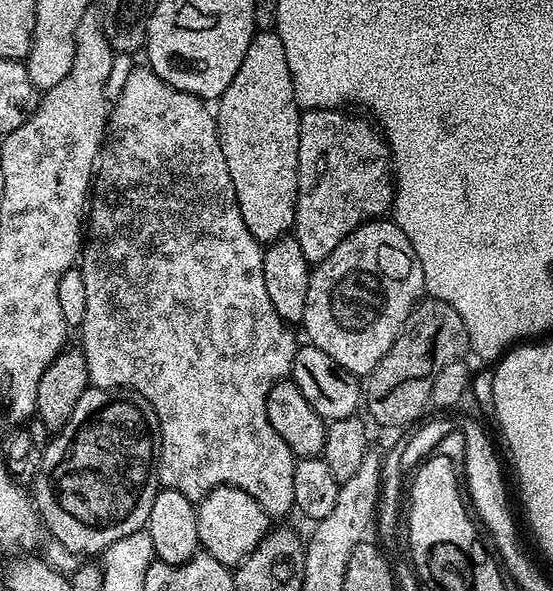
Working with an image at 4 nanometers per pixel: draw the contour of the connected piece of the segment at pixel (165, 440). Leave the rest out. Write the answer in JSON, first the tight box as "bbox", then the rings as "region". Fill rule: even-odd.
{"bbox":[80,65,300,517],"region":[[[135,65],[129,73],[126,82],[124,83],[123,91],[120,92],[117,98],[113,100],[112,106],[108,111],[108,151],[110,147],[110,156],[101,164],[100,170],[97,172],[96,178],[92,183],[93,198],[88,203],[88,235],[84,246],[80,252],[80,270],[84,277],[84,294],[88,297],[88,310],[84,312],[84,321],[80,328],[82,340],[80,346],[84,357],[86,358],[86,368],[90,374],[91,384],[95,387],[108,387],[111,389],[130,389],[139,391],[144,398],[149,401],[154,407],[154,412],[158,415],[158,433],[160,436],[160,450],[156,455],[156,470],[158,473],[159,484],[167,491],[179,491],[184,493],[184,497],[188,497],[191,501],[197,501],[205,497],[205,495],[213,487],[235,487],[244,493],[248,493],[248,497],[252,497],[262,506],[262,510],[271,517],[277,515],[286,515],[289,511],[295,510],[294,494],[292,493],[292,477],[294,476],[294,464],[296,457],[288,449],[288,445],[284,445],[284,441],[280,441],[280,437],[276,433],[276,429],[272,429],[272,425],[268,421],[268,413],[266,412],[266,402],[268,401],[268,393],[272,389],[272,385],[279,383],[281,379],[287,378],[294,370],[294,358],[298,352],[300,343],[299,340],[294,340],[291,324],[286,323],[280,313],[276,313],[276,305],[272,305],[272,297],[268,297],[268,288],[264,285],[264,261],[262,253],[264,250],[263,244],[259,243],[256,237],[252,237],[252,233],[248,233],[248,225],[244,225],[244,217],[240,217],[240,205],[236,197],[236,189],[232,185],[232,177],[228,177],[228,161],[224,161],[224,153],[220,145],[220,137],[218,136],[218,121],[213,110],[208,108],[207,100],[198,99],[192,93],[184,93],[180,89],[176,89],[172,85],[168,85],[160,78],[156,72],[151,71],[149,66]]]}

